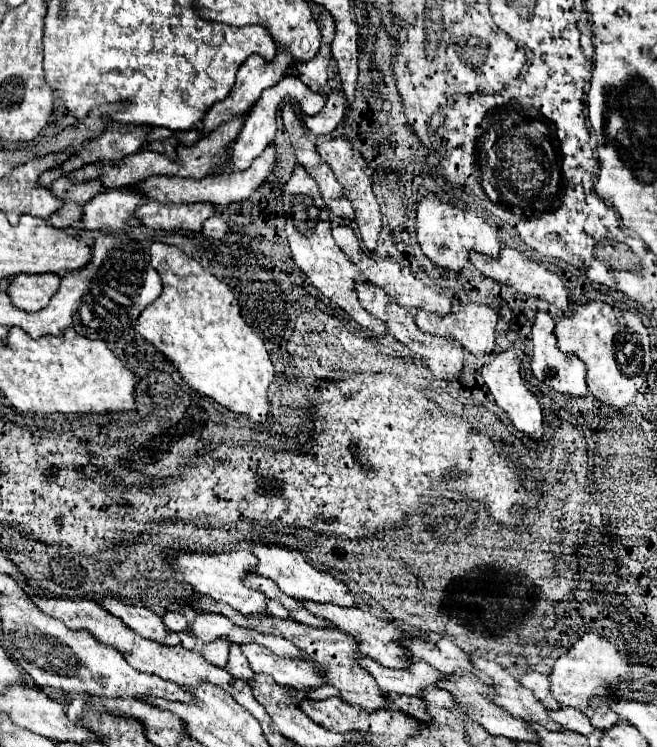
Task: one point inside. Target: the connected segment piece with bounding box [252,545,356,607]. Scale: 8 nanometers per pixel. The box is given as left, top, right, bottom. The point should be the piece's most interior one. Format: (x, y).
(287, 569)

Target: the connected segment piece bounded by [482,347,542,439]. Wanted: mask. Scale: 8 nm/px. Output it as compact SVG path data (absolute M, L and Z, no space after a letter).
M508 347L482 367L482 377L484 377L486 385L490 387L490 393L496 401L496 405L508 413L512 425L518 431L530 435L532 439L538 439L538 437L542 437L542 409L538 403L538 397L530 391L524 377L520 375L522 359L524 359L524 351L520 347Z

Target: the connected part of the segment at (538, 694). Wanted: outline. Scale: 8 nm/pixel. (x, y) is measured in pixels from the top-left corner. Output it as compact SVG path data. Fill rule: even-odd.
M528 673L520 679L520 683L528 689L534 691L534 697L540 699L548 709L560 709L562 705L554 699L554 695L550 693L550 679L548 675L542 675L542 673Z

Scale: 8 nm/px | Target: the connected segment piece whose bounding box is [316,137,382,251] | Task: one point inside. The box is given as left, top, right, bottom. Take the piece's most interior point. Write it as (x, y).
(350, 168)

